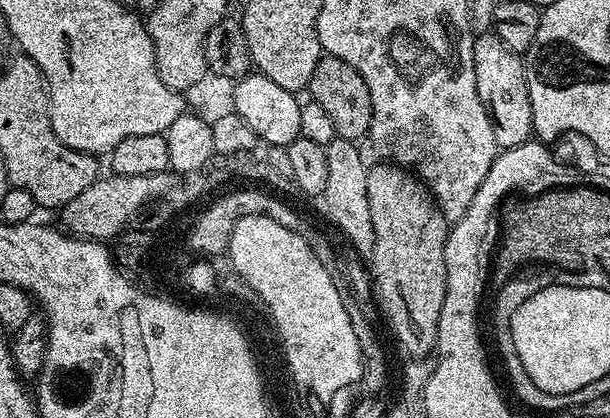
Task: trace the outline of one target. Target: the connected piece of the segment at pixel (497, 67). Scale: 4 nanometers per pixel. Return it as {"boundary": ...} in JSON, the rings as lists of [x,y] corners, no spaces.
{"boundary":[[[489,31],[479,34],[473,40],[472,66],[478,87],[478,99],[482,99],[486,107],[486,115],[492,121],[497,146],[500,149],[509,149],[529,140],[533,136],[532,108],[530,91],[526,87],[523,56],[510,51],[510,47],[502,43],[502,39],[498,39],[495,33]]]}

